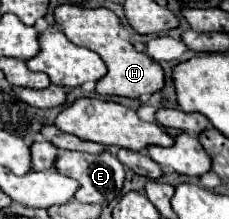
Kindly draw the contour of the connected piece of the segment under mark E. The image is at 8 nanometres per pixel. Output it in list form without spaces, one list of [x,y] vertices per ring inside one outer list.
[[[60,151],[60,161],[56,169],[80,183],[76,201],[80,203],[108,203],[118,197],[124,185],[124,165],[112,153],[80,153],[80,151]]]

